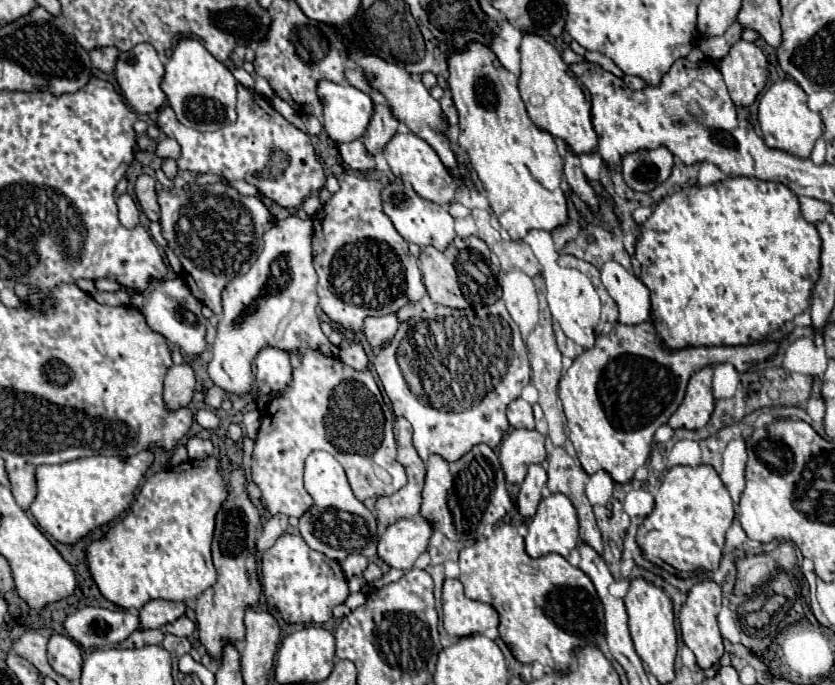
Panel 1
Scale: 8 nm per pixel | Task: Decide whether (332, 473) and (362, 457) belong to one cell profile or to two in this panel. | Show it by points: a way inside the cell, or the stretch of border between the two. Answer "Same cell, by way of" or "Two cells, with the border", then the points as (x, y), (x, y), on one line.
Two cells, with the border (315, 452), (321, 450), (328, 452), (340, 462), (340, 465), (343, 465), (350, 487), (354, 493)

